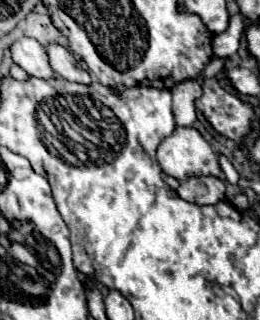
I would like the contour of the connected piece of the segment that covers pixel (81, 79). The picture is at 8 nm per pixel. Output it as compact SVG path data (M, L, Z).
M51 43L45 49L49 55L49 63L57 75L61 75L69 81L75 81L75 83L83 83L83 85L91 83L89 73L81 67L81 63L73 57L73 53L69 49L65 49L63 45L57 45L57 43Z

